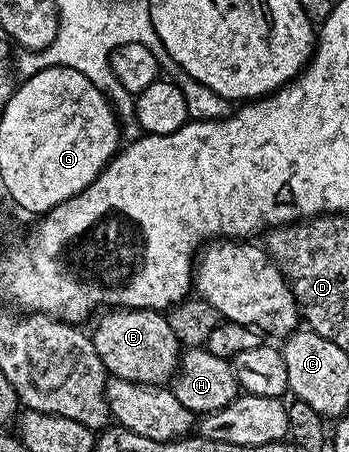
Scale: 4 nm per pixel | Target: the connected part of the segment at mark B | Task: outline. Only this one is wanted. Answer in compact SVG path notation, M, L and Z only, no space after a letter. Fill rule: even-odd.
M112 308L99 317L95 319L96 331L91 331L90 337L105 370L112 378L151 386L171 383L180 364L182 347L174 332L170 332L167 317L161 311Z

